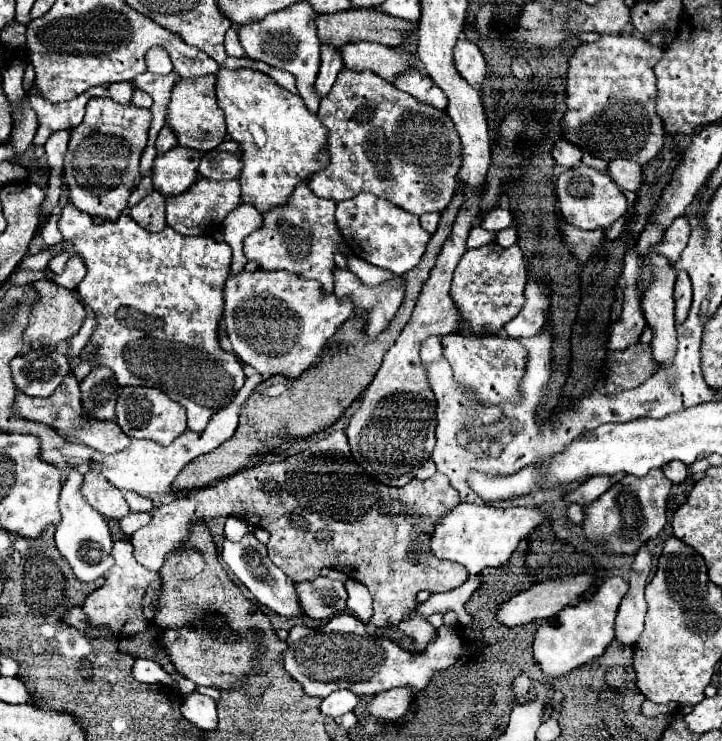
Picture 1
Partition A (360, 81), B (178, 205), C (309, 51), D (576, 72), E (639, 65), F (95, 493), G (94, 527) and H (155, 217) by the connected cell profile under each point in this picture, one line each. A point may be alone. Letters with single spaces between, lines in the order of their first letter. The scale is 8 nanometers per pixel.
A
B
C
D E
F
G
H

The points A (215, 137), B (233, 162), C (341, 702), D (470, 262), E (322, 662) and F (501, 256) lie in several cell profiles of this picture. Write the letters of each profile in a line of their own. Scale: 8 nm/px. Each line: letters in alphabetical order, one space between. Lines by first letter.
A
B
C
D F
E

